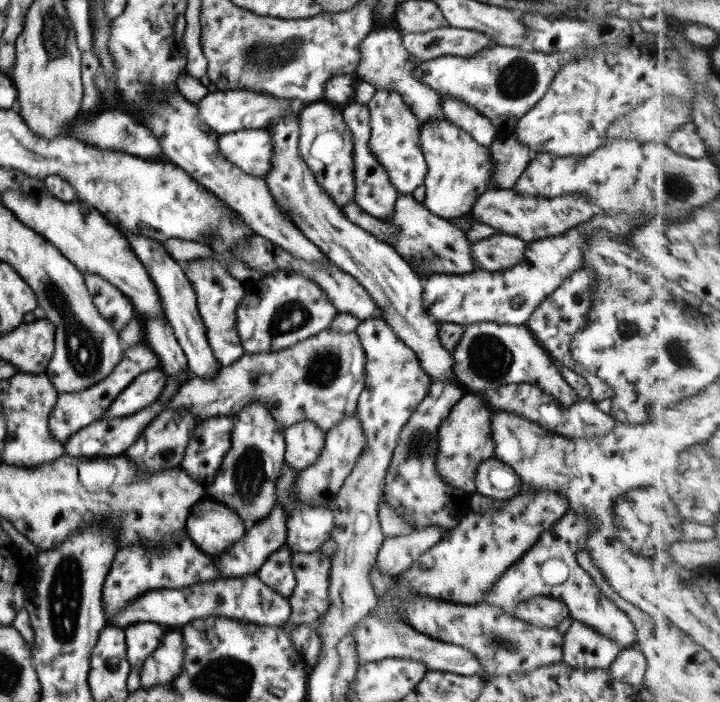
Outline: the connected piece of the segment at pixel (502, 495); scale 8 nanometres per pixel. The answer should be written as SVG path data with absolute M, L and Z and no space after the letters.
M492 457L478 466L475 486L478 496L505 501L518 495L523 483L513 468Z

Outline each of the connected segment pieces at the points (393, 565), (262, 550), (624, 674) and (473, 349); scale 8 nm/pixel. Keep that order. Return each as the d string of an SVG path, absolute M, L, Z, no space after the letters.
M430 525L400 536L385 536L376 564L383 574L397 576L416 564L432 546L436 546L443 533L442 527Z
M275 506L270 514L252 525L248 525L248 529L244 534L244 538L240 542L236 542L231 550L224 555L213 558L213 562L220 571L220 576L224 579L230 577L241 577L244 575L254 575L261 565L268 559L268 556L287 544L286 535L286 510Z
M637 644L621 648L608 671L616 681L641 686L646 672L646 657Z
M488 321L466 325L462 338L451 354L454 358L454 374L470 393L494 390L512 383L530 383L551 394L563 408L576 404L580 399L576 390L562 378L554 360L526 325Z

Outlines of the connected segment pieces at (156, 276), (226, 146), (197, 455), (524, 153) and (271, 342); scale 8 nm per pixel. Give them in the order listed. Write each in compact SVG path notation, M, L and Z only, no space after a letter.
M124 232L124 237L130 241L134 254L138 260L146 267L148 277L152 279L152 283L158 289L160 301L162 301L162 309L166 315L167 321L171 324L174 334L182 347L187 358L189 370L193 376L200 376L204 380L212 380L218 376L220 372L220 363L214 357L212 348L208 344L206 338L206 327L200 316L197 306L196 292L193 290L188 276L184 274L183 267L180 262L174 260L166 250L164 244L154 238L148 236L140 236L140 234L132 234L132 232Z
M267 128L246 129L218 136L222 156L245 173L265 178L272 169L272 134Z
M230 417L202 419L189 439L179 466L204 488L212 485L217 478L223 457L231 446L232 428Z
M515 133L504 139L496 138L488 147L494 159L494 172L490 176L488 188L512 189L520 174L533 159L530 147L522 143Z
M278 269L271 276L245 282L244 285L244 296L242 296L236 310L236 330L244 354L269 353L291 347L301 340L306 340L308 337L328 330L332 320L336 318L336 314L339 312L328 300L328 295L324 293L324 289L302 273Z

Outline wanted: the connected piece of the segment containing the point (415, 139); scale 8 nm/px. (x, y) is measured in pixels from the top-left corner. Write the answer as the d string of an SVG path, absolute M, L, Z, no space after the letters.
M376 90L367 102L370 113L370 148L376 159L388 171L392 185L398 194L412 195L418 186L422 186L427 174L422 149L420 148L420 124L412 114L411 108L404 102L402 95L394 90Z

